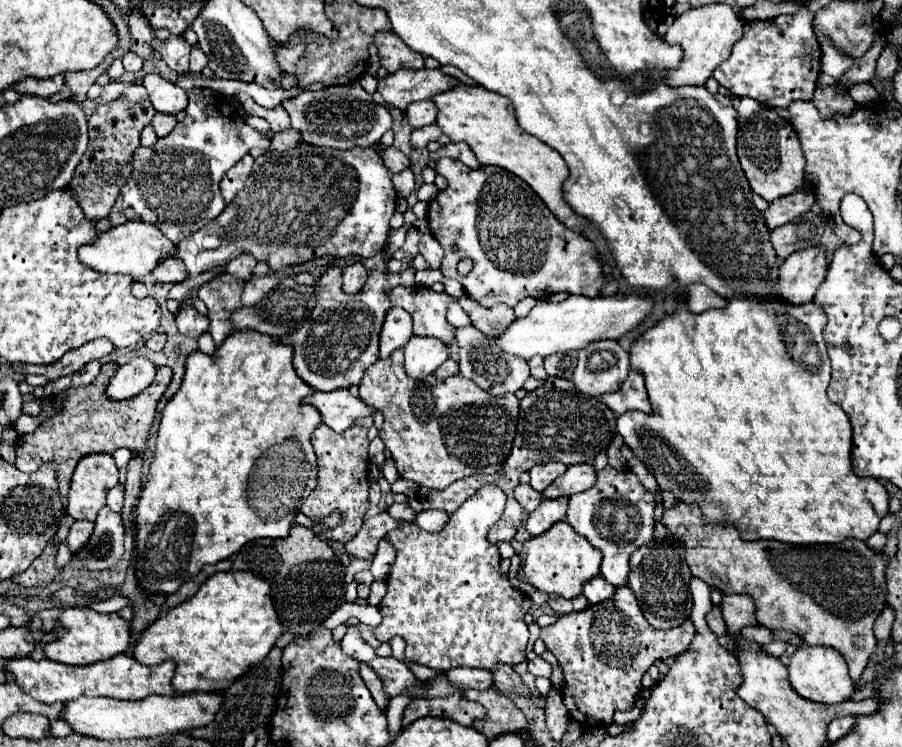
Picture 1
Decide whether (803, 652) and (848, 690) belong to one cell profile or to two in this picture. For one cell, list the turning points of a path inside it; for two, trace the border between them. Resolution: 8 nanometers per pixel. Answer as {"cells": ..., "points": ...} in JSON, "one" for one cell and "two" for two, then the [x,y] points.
{"cells":"one","points":[[810,670],[826,677],[845,688]]}

